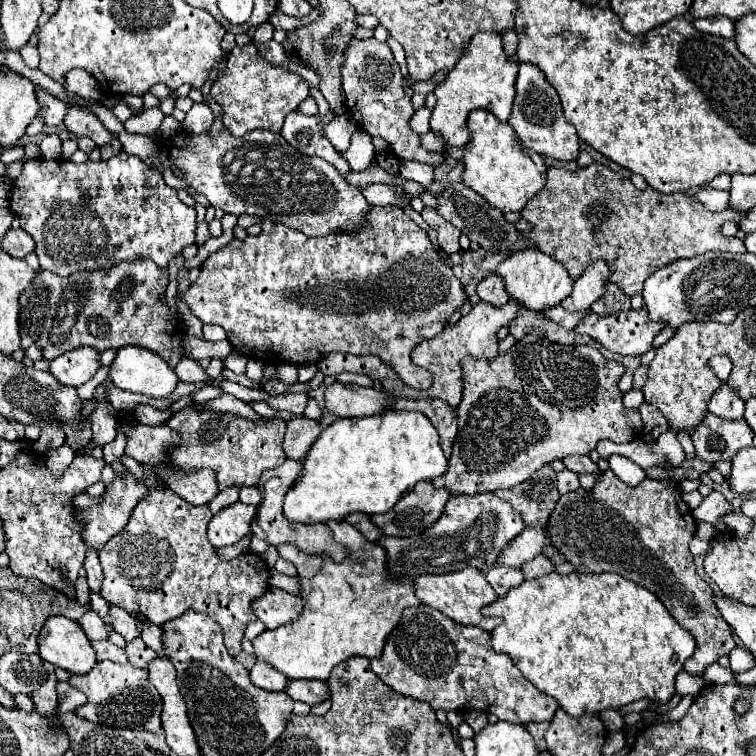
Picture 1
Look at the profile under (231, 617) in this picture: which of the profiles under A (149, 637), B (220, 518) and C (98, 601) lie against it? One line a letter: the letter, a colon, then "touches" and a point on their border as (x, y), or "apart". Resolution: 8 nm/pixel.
A: touches (152, 624)
B: touches (205, 533)
C: touches (104, 598)

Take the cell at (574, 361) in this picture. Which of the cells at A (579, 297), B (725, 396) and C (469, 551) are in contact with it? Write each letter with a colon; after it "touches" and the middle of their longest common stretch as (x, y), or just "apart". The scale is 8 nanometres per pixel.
A: apart
B: apart
C: touches (473, 493)

